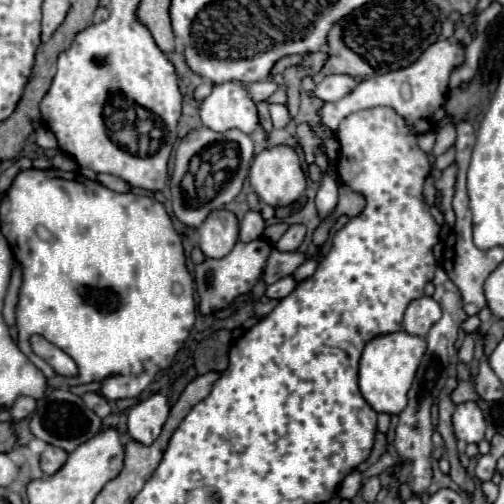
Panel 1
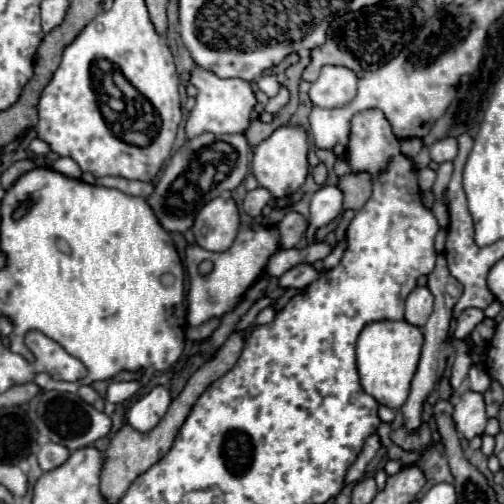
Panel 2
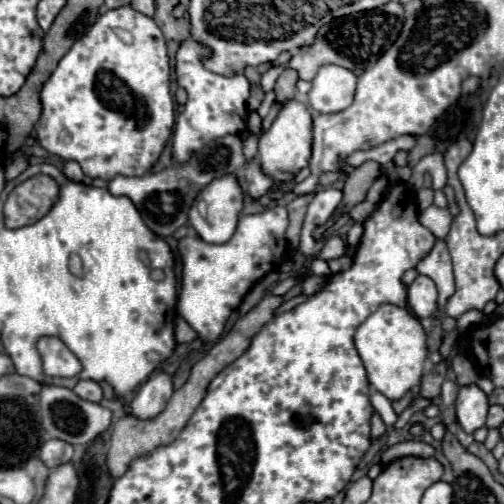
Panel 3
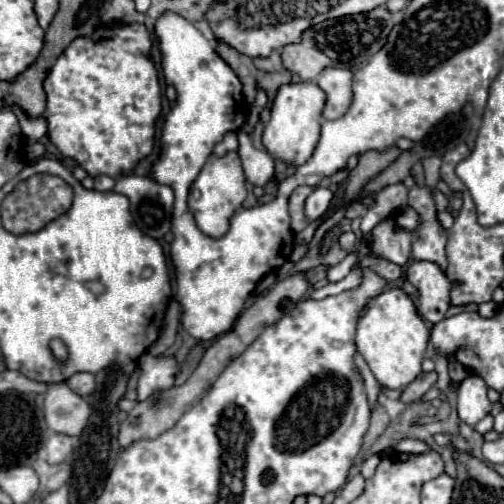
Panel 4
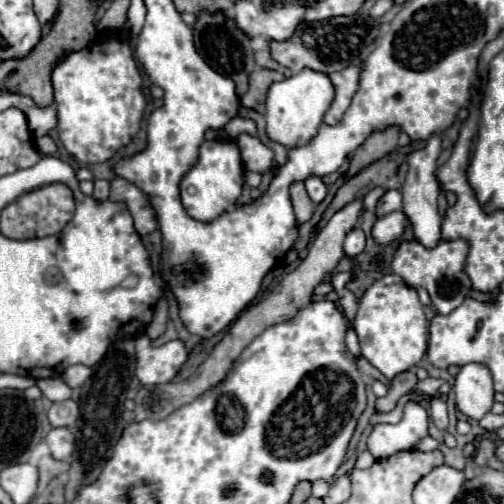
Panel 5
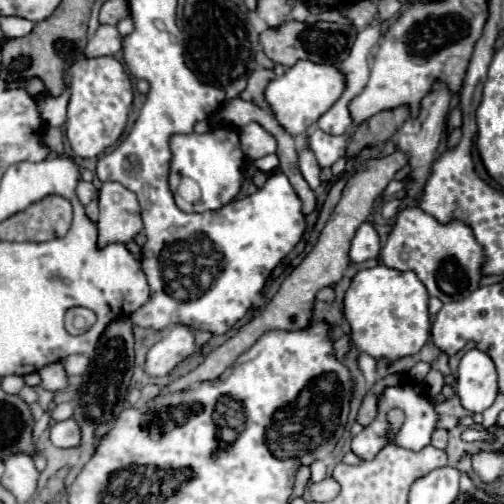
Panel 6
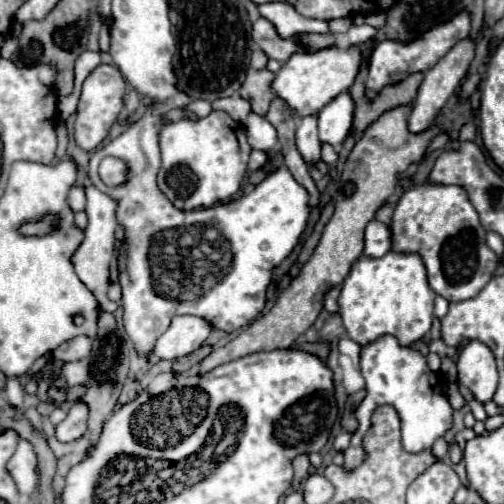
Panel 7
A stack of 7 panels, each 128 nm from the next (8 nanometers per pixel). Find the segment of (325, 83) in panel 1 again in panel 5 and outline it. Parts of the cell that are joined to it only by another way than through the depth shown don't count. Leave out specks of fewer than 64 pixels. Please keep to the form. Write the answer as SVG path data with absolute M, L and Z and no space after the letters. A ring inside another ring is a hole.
M352 66L352 68L344 68L340 72L332 72L330 80L334 84L336 96L328 108L328 112L324 114L324 122L326 124L336 124L340 120L340 116L348 110L354 92L358 90L358 76L360 76L360 68Z

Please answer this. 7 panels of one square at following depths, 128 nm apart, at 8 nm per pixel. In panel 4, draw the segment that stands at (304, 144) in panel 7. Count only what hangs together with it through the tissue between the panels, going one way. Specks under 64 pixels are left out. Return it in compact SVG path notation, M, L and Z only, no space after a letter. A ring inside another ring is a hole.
M320 186L308 196L306 206L304 206L308 222L314 222L314 220L318 220L318 218L322 218L326 214L326 210L328 210L328 206L332 202L332 196L334 194L332 194L330 188L320 188Z

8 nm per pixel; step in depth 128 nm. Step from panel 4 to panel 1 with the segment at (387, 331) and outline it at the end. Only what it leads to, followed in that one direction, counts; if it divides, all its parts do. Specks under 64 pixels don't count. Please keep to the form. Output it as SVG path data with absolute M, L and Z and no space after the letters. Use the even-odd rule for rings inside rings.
M394 332L370 340L360 358L360 392L364 400L376 412L400 414L406 408L406 396L416 376L416 370L424 358L426 340L420 336L408 336L408 332Z

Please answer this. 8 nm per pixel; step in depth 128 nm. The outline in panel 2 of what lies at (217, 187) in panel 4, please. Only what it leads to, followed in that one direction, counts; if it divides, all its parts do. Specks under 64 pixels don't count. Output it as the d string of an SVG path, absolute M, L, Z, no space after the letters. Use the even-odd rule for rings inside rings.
M212 200L196 216L196 224L192 226L198 246L210 252L226 252L236 234L238 234L240 218L234 200Z

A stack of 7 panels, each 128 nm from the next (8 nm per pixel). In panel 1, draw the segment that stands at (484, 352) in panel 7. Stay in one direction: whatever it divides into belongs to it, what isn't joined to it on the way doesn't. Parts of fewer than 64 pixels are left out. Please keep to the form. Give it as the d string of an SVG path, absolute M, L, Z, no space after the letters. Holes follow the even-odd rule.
M464 402L464 404L456 406L452 424L454 424L454 434L458 440L468 442L468 444L470 442L478 444L484 440L486 422L484 422L482 410L478 408L476 402Z

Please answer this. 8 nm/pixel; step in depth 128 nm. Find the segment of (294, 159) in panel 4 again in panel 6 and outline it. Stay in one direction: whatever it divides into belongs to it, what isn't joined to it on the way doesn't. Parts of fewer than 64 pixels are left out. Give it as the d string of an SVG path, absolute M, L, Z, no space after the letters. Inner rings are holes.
M308 60L296 62L282 76L274 78L266 88L266 102L278 124L292 136L306 134L308 126L318 122L318 118L340 98L344 90L344 76L338 68L330 64L312 64Z

